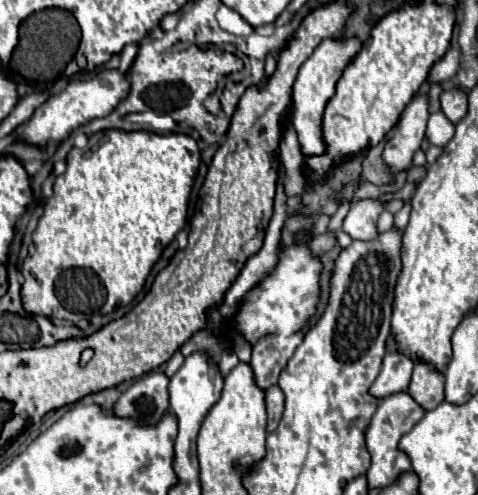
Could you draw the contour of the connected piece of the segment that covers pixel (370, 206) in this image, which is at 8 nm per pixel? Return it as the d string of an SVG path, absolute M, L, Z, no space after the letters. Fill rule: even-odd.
M384 193L380 197L356 201L352 205L352 209L348 211L342 229L352 239L374 239L376 237L376 221L378 221L380 213L384 211L384 205L396 197L400 197L400 195L398 193Z

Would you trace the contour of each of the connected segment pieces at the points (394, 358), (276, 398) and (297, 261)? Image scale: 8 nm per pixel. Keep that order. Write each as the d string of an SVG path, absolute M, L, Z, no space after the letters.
M398 351L388 353L384 357L380 375L376 377L374 385L370 387L372 395L376 395L378 399L384 399L384 397L388 397L392 393L408 389L412 369L414 369L414 361L410 357L406 357L406 355L398 353Z
M270 387L266 391L266 405L268 405L268 423L266 423L266 433L272 433L282 417L284 411L284 395L280 391L280 387Z
M294 215L286 219L284 233L282 233L282 245L286 245L286 249L280 247L278 267L264 281L260 281L252 291L248 291L248 295L240 303L240 311L236 315L236 329L250 343L258 341L268 333L286 335L286 333L300 331L304 323L310 319L310 315L314 313L316 299L318 299L318 273L322 265L318 259L314 259L308 253L306 245L294 245L292 241L294 233L300 231L302 227L308 227L312 221L314 217L302 217L302 215Z

